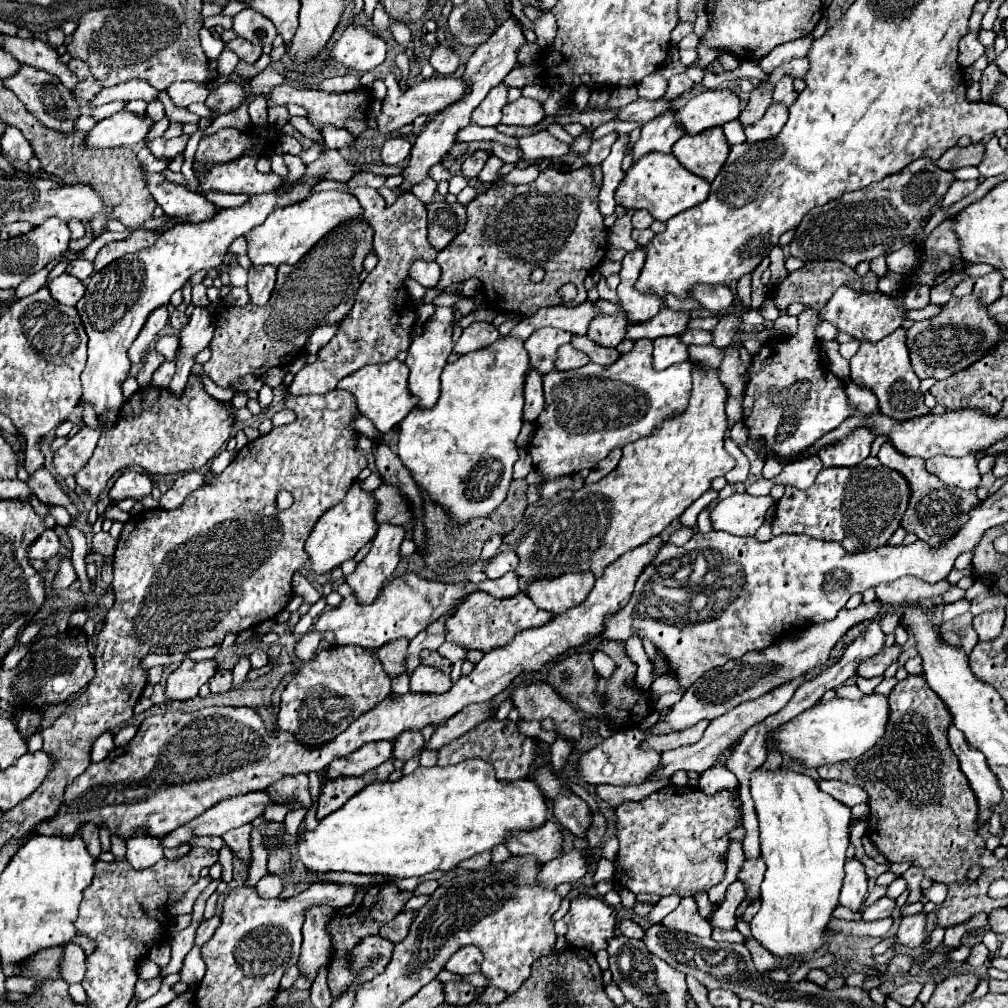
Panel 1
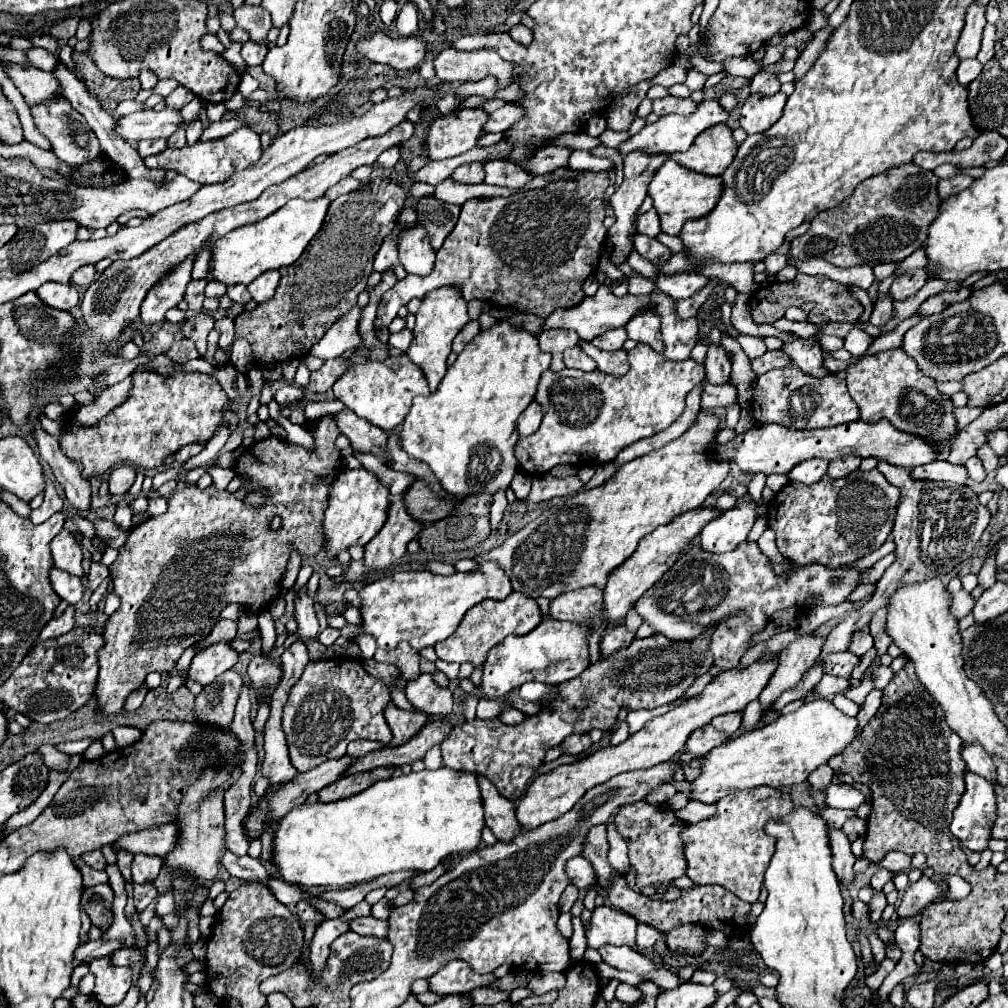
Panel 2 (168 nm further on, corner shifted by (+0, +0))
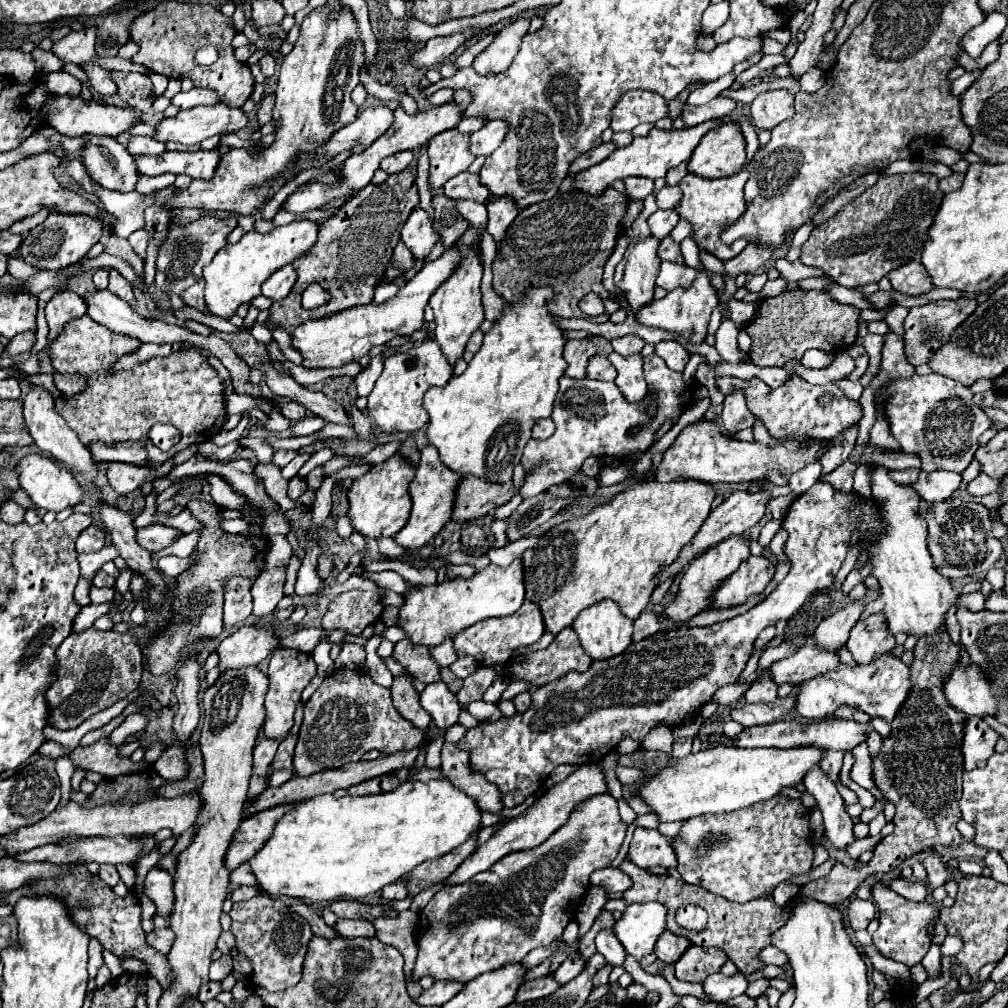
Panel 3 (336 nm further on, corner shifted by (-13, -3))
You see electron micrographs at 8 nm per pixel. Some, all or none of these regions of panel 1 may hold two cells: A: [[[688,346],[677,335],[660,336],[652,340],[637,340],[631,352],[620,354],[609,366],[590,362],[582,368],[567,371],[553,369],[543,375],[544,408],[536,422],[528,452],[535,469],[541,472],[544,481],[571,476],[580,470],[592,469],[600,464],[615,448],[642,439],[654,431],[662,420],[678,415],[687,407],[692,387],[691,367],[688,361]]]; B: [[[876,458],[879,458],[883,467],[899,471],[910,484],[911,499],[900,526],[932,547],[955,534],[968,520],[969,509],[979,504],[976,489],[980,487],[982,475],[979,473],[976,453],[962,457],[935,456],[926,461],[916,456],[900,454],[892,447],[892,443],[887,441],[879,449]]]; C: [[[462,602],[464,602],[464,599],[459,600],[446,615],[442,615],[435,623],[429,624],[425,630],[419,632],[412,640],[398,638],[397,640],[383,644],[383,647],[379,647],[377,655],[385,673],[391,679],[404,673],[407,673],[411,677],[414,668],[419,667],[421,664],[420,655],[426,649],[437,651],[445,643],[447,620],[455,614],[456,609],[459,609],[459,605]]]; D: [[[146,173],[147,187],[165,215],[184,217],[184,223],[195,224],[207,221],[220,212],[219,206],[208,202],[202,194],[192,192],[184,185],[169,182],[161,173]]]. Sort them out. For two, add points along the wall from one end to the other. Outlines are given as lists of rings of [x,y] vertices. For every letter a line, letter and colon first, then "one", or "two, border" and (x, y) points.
A: two, border (653, 341), (651, 362), (657, 370), (664, 369), (673, 363), (687, 361)
B: two, border (926, 461), (926, 468), (948, 485), (975, 490)
C: two, border (409, 641), (404, 659), (406, 672)
D: one

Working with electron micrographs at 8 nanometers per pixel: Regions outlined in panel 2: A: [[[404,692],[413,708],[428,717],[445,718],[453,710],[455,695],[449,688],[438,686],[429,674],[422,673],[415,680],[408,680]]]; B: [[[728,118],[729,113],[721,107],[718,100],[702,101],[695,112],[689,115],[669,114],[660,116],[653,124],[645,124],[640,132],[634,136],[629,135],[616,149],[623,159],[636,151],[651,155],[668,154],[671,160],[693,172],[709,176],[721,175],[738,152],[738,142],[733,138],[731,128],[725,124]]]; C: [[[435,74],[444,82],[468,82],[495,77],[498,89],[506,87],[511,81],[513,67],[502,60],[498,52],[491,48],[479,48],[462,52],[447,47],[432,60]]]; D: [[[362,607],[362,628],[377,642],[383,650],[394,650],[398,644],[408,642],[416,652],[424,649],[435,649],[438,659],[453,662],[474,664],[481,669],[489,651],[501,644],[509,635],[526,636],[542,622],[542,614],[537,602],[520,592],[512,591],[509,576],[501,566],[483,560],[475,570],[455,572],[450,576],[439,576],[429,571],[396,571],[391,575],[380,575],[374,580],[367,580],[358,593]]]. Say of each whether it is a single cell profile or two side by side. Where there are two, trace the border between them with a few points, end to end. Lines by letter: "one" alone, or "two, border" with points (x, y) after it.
A: one
B: two, border (724, 123), (721, 122), (707, 127), (685, 151), (674, 151), (668, 155)
C: one
D: two, border (512, 591), (503, 599), (487, 598), (474, 605), (461, 618), (454, 632), (433, 647)

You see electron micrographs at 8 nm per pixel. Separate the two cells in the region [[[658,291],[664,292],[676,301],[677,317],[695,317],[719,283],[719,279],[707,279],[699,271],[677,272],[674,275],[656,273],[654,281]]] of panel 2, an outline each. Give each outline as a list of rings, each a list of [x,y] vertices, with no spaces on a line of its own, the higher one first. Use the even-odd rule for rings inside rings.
[[[658,271],[654,283],[658,291],[664,292],[677,301],[694,296],[706,287],[709,279],[699,271],[677,272],[674,275],[664,275],[662,271]]]
[[[714,278],[710,279],[706,287],[703,287],[702,290],[695,293],[694,296],[687,297],[687,299],[677,300],[676,301],[676,311],[677,317],[682,319],[687,319],[695,317],[702,307],[703,303],[707,301],[710,295],[713,292],[713,289],[719,283],[719,279]]]

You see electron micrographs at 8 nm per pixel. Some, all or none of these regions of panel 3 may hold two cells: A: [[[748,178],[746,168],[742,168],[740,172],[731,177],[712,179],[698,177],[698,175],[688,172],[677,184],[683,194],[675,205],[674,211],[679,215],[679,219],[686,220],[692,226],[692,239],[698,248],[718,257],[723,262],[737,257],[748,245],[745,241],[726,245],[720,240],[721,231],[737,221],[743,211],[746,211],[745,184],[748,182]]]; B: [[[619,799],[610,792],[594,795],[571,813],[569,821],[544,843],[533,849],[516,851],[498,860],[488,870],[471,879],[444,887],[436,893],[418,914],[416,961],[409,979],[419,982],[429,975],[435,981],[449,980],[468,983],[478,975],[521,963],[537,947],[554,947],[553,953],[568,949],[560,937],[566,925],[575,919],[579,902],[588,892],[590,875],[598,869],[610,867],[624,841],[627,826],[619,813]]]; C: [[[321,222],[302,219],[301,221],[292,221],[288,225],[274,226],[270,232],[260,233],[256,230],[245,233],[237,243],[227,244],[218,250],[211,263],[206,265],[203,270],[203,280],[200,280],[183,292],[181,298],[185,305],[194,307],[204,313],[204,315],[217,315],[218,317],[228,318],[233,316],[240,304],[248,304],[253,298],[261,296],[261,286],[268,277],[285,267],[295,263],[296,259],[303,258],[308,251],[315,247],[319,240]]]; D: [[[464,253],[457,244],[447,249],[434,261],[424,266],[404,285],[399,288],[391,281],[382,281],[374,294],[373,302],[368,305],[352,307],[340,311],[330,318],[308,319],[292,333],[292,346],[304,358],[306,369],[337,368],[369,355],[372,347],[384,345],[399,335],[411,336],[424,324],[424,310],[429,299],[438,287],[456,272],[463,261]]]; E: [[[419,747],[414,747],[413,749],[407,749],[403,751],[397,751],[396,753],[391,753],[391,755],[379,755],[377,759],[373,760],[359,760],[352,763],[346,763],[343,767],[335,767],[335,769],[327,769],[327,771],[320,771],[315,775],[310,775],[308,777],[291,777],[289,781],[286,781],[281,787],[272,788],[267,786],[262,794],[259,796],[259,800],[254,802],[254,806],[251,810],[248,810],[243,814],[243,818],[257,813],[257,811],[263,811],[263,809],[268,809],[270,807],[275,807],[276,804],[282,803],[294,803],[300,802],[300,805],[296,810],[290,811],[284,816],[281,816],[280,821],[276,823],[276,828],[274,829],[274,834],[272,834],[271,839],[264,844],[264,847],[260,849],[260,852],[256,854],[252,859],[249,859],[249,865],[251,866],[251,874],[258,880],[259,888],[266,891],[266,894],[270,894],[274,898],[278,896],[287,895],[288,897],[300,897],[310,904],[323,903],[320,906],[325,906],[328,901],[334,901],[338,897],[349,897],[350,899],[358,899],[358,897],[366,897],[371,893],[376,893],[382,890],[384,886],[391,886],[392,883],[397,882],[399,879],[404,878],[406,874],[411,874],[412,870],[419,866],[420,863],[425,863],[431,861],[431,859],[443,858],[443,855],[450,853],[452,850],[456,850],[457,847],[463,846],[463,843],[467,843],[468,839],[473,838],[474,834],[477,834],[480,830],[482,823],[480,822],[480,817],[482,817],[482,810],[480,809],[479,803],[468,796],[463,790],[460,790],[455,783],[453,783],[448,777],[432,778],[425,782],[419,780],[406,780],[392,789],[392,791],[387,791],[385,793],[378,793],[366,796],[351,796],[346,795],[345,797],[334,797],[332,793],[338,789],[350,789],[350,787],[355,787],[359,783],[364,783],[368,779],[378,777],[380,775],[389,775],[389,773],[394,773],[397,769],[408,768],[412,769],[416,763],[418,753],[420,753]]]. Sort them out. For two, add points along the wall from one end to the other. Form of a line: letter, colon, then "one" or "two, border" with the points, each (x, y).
A: one
B: one
C: two, border (203, 279), (204, 301), (210, 313)
D: two, border (399, 288), (393, 296), (386, 300), (378, 303), (373, 302)
E: two, border (331, 794), (317, 794), (300, 802)

